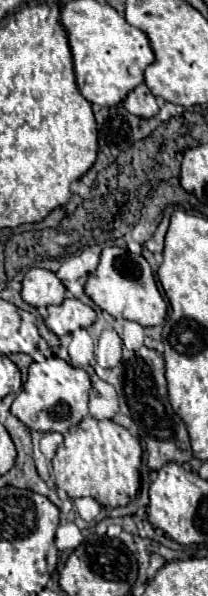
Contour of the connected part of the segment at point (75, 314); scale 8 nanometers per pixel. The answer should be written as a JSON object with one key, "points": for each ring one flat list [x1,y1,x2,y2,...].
{"points":[[68,298,58,306,48,306,46,326,56,336,72,334,78,328,88,328,96,318,96,312,80,302,78,298]]}

